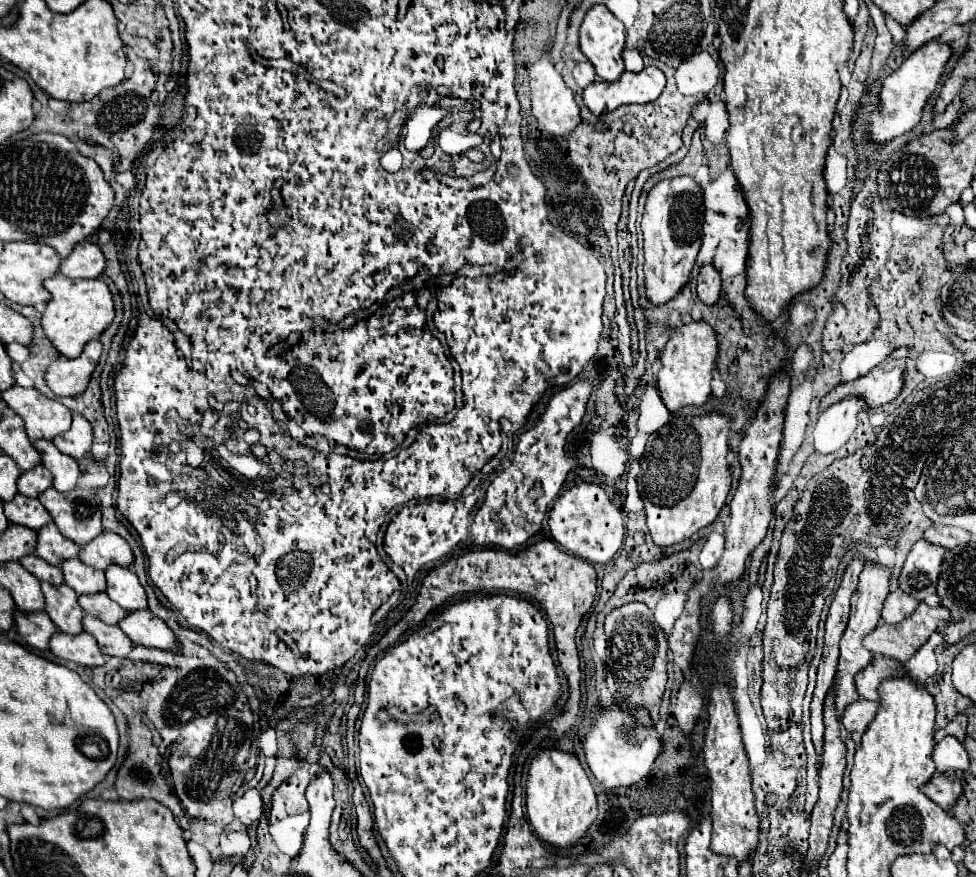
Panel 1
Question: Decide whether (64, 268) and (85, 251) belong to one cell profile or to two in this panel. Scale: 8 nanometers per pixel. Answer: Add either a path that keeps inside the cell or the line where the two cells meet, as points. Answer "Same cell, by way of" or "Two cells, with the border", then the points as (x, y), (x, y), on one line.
Same cell, by way of (76, 258)

